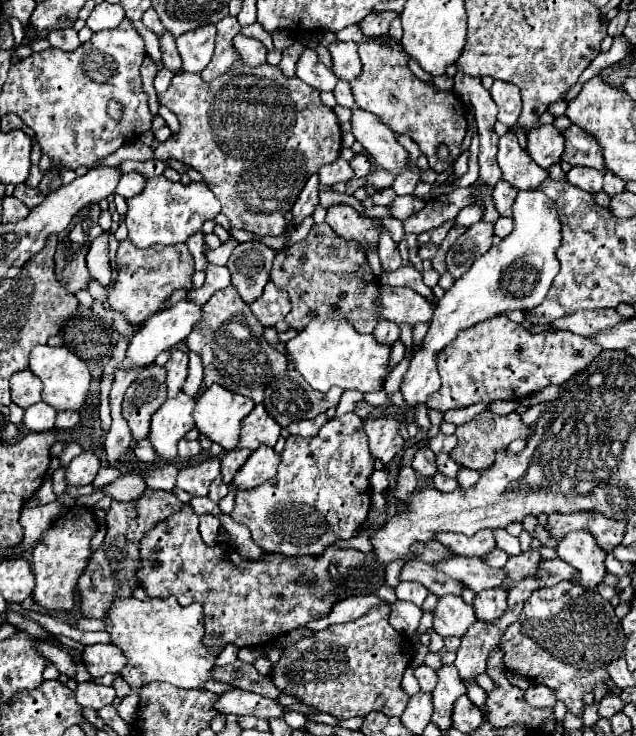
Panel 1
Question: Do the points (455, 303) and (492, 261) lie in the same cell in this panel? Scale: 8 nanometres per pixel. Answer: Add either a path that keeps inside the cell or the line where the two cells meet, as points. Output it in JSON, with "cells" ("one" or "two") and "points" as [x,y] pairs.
{"cells":"one","points":[[475,285]]}

